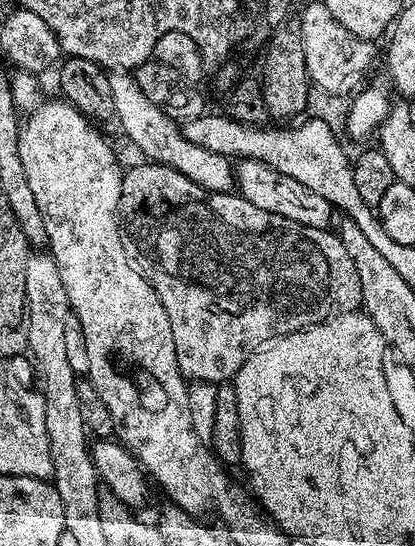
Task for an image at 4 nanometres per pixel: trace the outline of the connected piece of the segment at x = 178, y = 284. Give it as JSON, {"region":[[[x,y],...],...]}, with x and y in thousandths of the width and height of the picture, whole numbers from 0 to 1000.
{"region":[[[342,297],[328,308],[308,306],[292,333],[292,363],[287,364],[287,425],[296,432],[301,465],[316,482],[335,493],[361,520],[378,531],[388,546],[388,560],[398,560],[398,575],[407,575],[407,597],[417,597],[417,634],[427,641],[427,670],[441,694],[453,700],[504,700],[535,705],[554,698],[581,678],[586,665],[605,654],[639,626],[663,615],[682,615],[733,599],[735,586],[725,575],[725,557],[757,549],[769,564],[807,564],[817,571],[853,571],[875,555],[870,542],[870,509],[860,502],[860,487],[851,487],[851,473],[841,473],[841,458],[822,443],[805,423],[754,414],[725,414],[725,407],[706,407],[706,399],[677,399],[677,392],[648,392],[648,385],[619,385],[610,370],[600,370],[573,355],[545,352],[506,352],[475,333],[446,326],[427,311],[398,300]]]}

